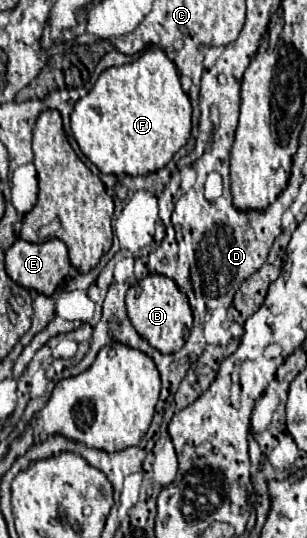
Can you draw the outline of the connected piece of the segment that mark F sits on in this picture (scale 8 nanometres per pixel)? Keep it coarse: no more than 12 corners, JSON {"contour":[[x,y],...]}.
{"contour":[[160,48],[106,68],[72,134],[102,174],[164,168],[192,106]]}

